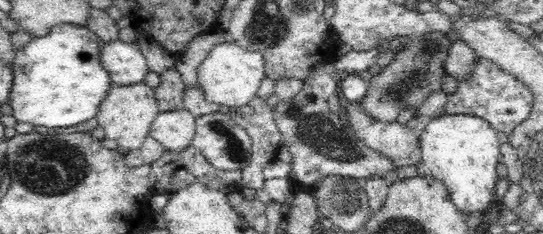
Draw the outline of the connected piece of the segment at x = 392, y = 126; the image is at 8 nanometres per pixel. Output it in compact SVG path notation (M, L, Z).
M361 99L345 108L350 129L366 146L394 161L397 167L418 164L419 139L405 125L398 122L380 122L361 111Z

